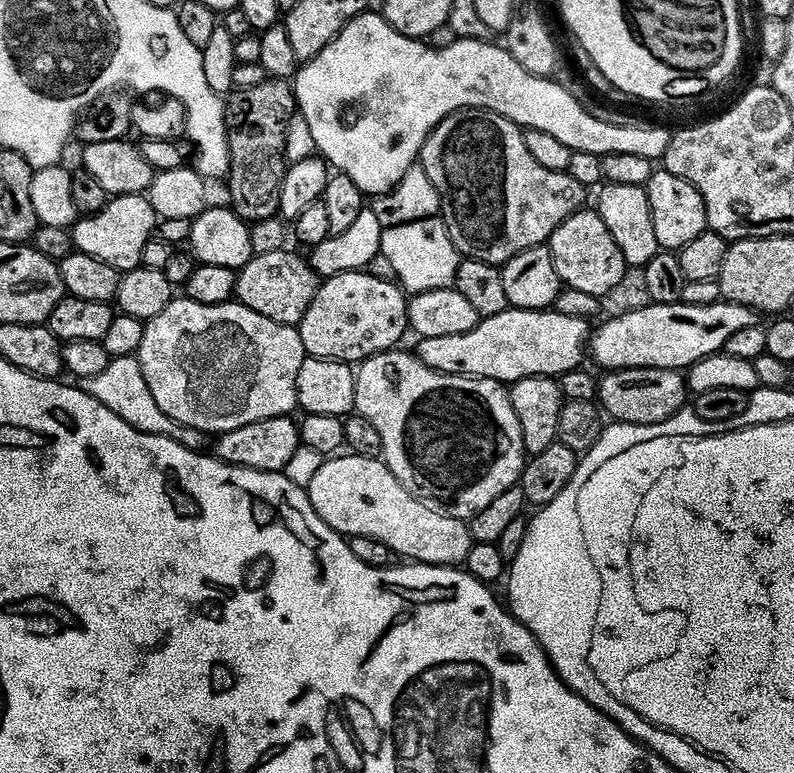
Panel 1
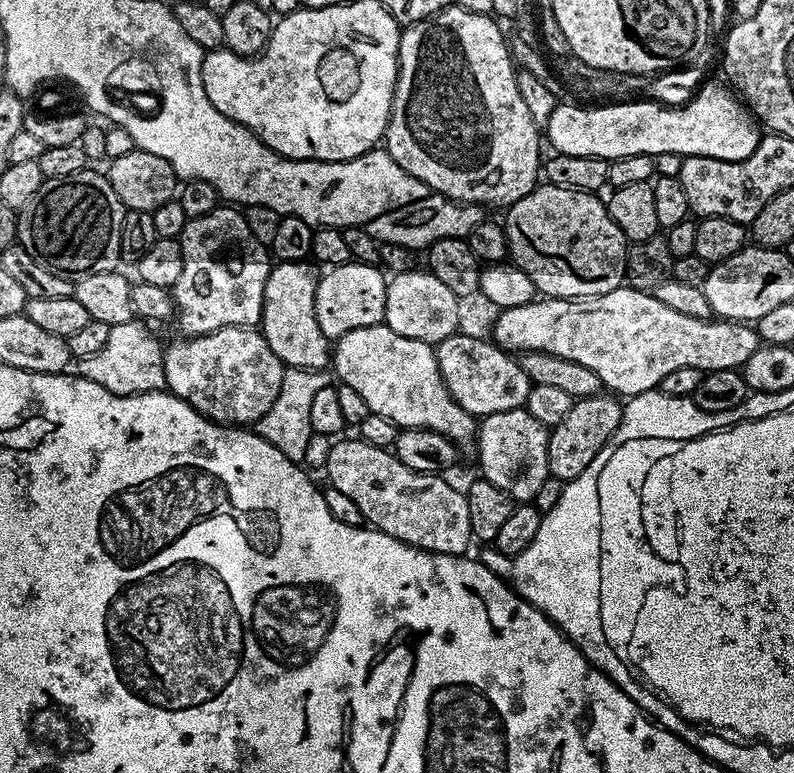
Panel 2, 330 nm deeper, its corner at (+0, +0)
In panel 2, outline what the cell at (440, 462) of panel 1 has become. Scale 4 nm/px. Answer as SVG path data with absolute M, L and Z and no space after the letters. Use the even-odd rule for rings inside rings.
M375 324L362 330L350 330L341 340L334 344L334 368L340 375L340 384L350 386L362 394L366 401L369 413L373 416L390 418L396 423L397 429L402 428L429 428L445 436L457 446L463 446L477 439L478 420L471 416L462 406L458 406L456 399L450 394L446 382L440 373L440 367L436 361L436 349L431 344L415 340L414 338L402 338L402 334L394 334L388 325Z

